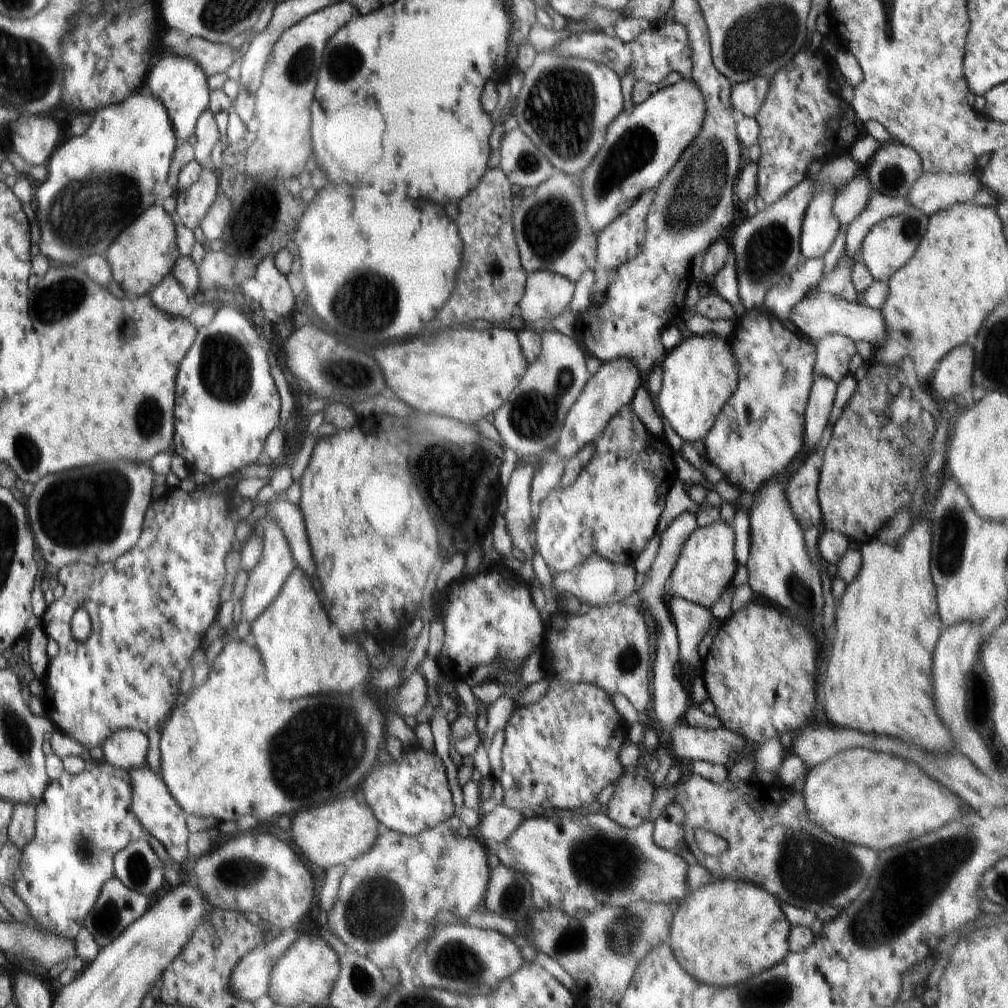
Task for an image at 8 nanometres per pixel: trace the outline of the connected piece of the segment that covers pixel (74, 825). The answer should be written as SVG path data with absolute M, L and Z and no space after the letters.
M106 761L79 775L64 771L58 780L51 780L45 796L37 804L34 838L21 850L22 878L14 892L28 906L30 914L42 928L53 935L72 939L82 928L84 919L98 900L102 885L116 876L114 857L132 841L144 837L143 824L134 812L133 782L129 771L112 768Z

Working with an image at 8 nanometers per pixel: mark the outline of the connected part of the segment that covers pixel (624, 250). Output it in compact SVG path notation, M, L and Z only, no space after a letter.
M649 190L645 195L638 198L625 213L615 218L599 232L596 249L597 263L594 268L595 292L606 291L612 281L614 271L623 262L633 259L641 251L647 233L646 217L654 197L655 190Z

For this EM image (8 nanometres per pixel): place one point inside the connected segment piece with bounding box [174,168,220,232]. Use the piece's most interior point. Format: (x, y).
(193, 204)

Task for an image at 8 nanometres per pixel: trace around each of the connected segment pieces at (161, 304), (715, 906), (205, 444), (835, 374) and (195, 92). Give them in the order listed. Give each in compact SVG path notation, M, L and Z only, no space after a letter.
M172 274L165 277L149 296L163 314L166 312L172 317L182 317L188 303L192 303Z
M715 879L688 893L680 902L680 908L673 914L668 945L678 964L696 980L710 986L730 986L740 984L760 970L768 970L768 966L772 968L782 962L789 951L787 938L791 927L778 900L762 887L737 879Z
M228 305L220 306L212 322L197 330L188 354L178 368L174 404L174 452L186 460L191 472L196 470L208 474L216 481L227 476L235 477L242 468L257 462L267 436L279 425L278 414L280 397L270 375L262 335L256 332L238 309Z
M830 335L815 342L815 353L815 376L822 376L839 383L850 373L848 364L852 356L856 354L856 345L851 338Z
M166 55L154 64L154 70L150 70L148 84L152 95L157 97L167 110L178 143L187 142L190 136L195 136L198 118L209 108L210 92L204 71L190 59Z

